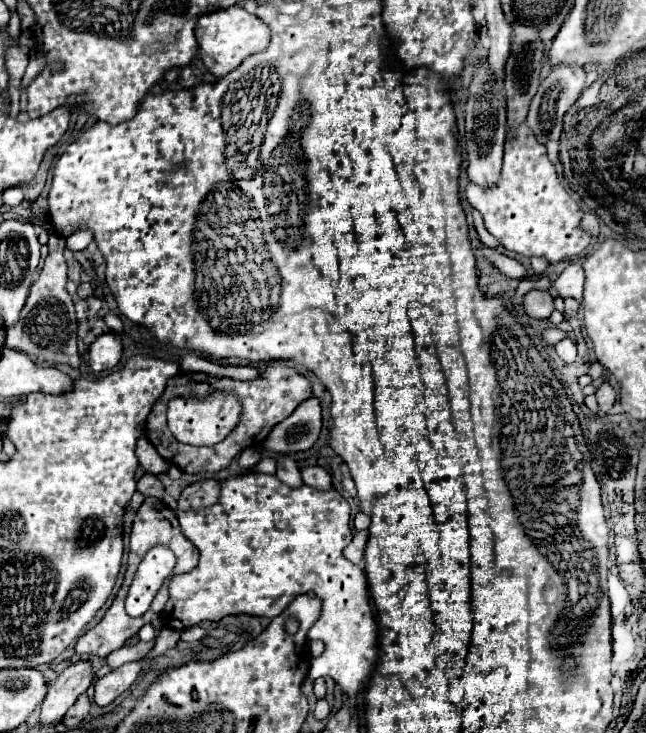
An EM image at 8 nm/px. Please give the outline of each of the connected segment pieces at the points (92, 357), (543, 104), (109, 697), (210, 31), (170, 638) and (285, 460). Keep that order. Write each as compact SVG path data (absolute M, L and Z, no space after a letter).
M111 332L101 334L89 346L89 364L91 364L93 372L103 372L103 370L115 368L121 360L121 352L123 352L123 344L115 334L111 334Z
M571 64L553 66L551 72L545 76L545 80L541 82L541 86L531 102L529 114L527 114L527 124L535 132L535 136L541 144L547 144L549 140L559 140L563 116L575 104L575 100L579 98L583 88L585 88L585 70L581 66L571 66Z
M145 660L123 664L121 668L111 670L107 676L99 678L95 682L95 704L97 706L109 706L115 702L117 696L121 696L139 676Z
M233 6L227 10L217 10L211 14L203 14L195 26L195 38L199 42L199 54L207 70L221 78L235 70L247 56L257 54L269 46L269 28L255 14L245 12L241 6Z
M163 628L163 630L161 630L161 634L157 636L157 644L155 644L155 648L153 648L151 656L163 654L165 650L169 650L169 648L175 648L175 646L177 646L177 636L173 634L173 630L169 630L169 628Z
M279 456L279 458L277 458L277 472L275 472L275 476L277 476L281 482L285 482L287 486L291 486L291 488L297 488L297 486L303 484L299 466L297 466L297 462L295 462L293 458L289 458L289 456Z

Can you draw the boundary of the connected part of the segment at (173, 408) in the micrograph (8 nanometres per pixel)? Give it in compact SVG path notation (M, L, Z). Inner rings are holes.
M224 391L213 393L204 400L177 396L168 402L167 422L169 422L169 430L173 432L173 436L183 444L215 446L217 442L227 438L227 434L231 434L231 430L239 424L241 410L239 398L235 398L233 394L227 394Z

